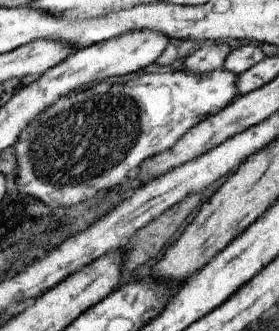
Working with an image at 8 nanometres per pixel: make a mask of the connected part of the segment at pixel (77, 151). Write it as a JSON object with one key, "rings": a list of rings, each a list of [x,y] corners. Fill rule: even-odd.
{"rings":[[[224,68],[202,74],[183,69],[168,73],[145,73],[130,78],[123,85],[104,80],[60,97],[51,107],[36,114],[13,144],[17,158],[14,184],[20,194],[34,196],[55,210],[92,200],[101,192],[124,183],[126,175],[138,169],[146,159],[171,149],[176,141],[204,118],[226,108],[239,96],[236,81],[237,75]]]}

